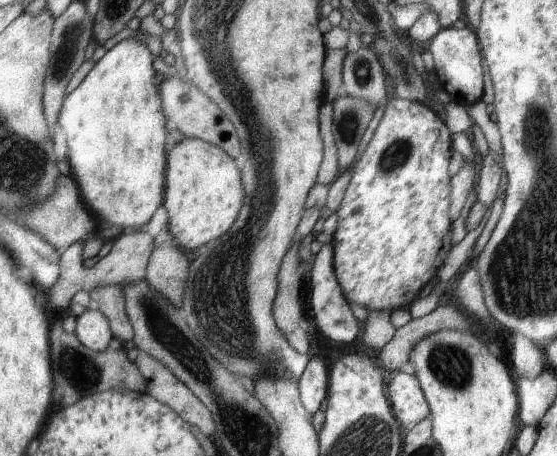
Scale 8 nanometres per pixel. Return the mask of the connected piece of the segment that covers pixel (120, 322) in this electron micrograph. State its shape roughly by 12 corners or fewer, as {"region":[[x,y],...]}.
{"region":[[119,285],[90,292],[121,342],[134,338]]}

